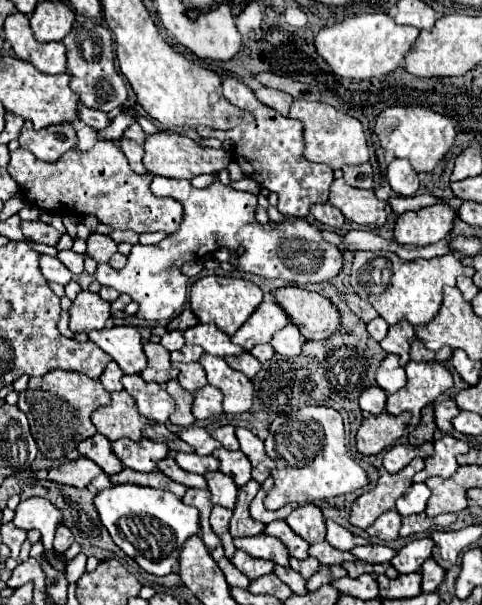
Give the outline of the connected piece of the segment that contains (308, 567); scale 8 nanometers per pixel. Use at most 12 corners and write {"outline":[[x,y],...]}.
{"outline":[[290,557],[290,567],[304,579],[318,571],[320,563],[312,557],[304,561]]}

